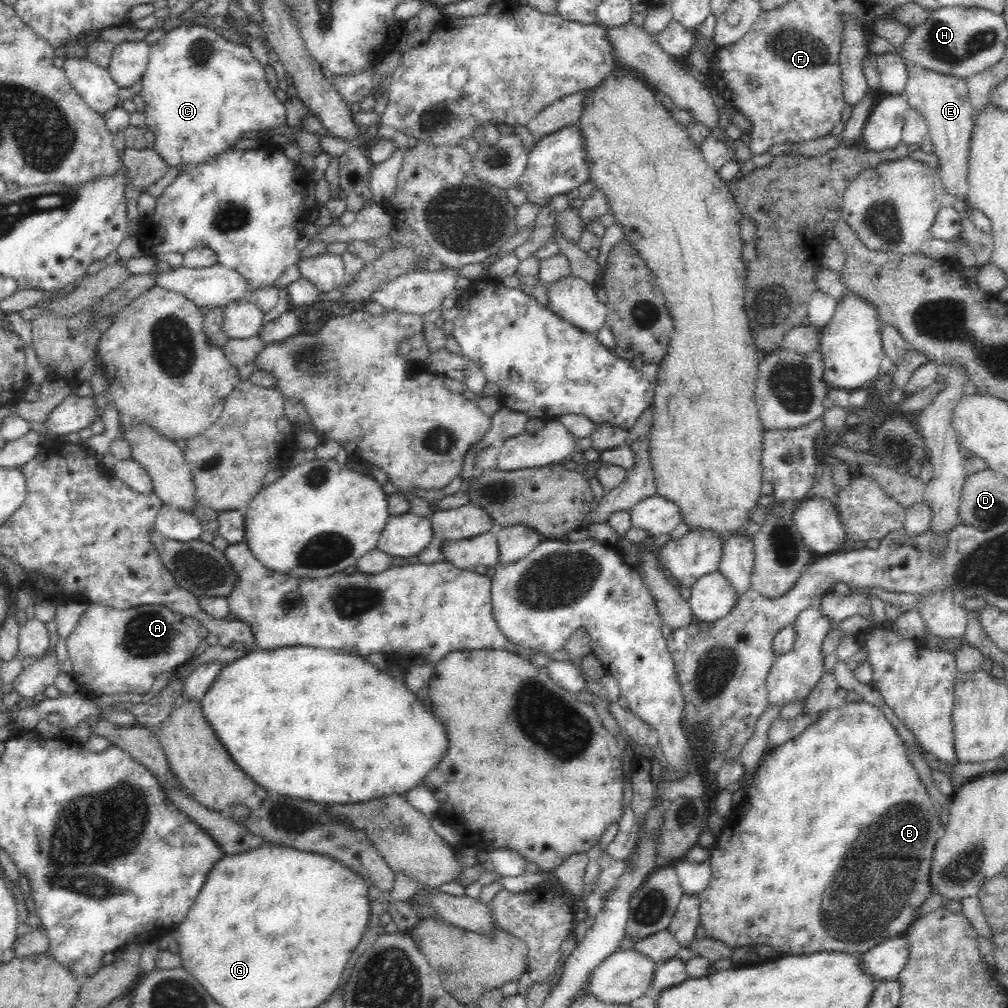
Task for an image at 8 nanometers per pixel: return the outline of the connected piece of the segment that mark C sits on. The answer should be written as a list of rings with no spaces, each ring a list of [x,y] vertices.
[[[183,22],[180,26],[174,28],[174,30],[165,32],[154,44],[151,44],[148,64],[144,74],[141,76],[141,81],[142,89],[139,95],[145,102],[143,114],[145,115],[146,124],[155,135],[153,149],[168,163],[168,166],[182,168],[196,166],[217,157],[217,154],[229,151],[235,141],[242,138],[242,134],[245,132],[273,130],[287,122],[285,104],[274,95],[274,89],[270,86],[265,75],[265,67],[262,67],[260,62],[252,55],[250,47],[246,43],[234,44],[234,42],[218,35],[216,31],[211,30],[205,25],[184,25]]]

